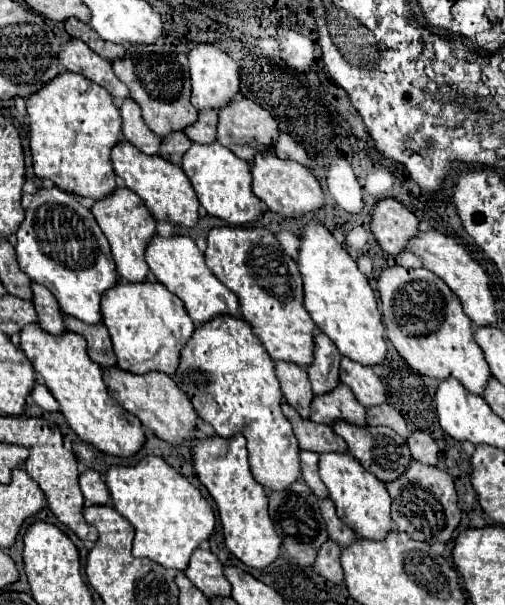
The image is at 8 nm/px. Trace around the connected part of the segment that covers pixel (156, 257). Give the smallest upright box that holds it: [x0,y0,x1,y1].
[145,236,239,324]

